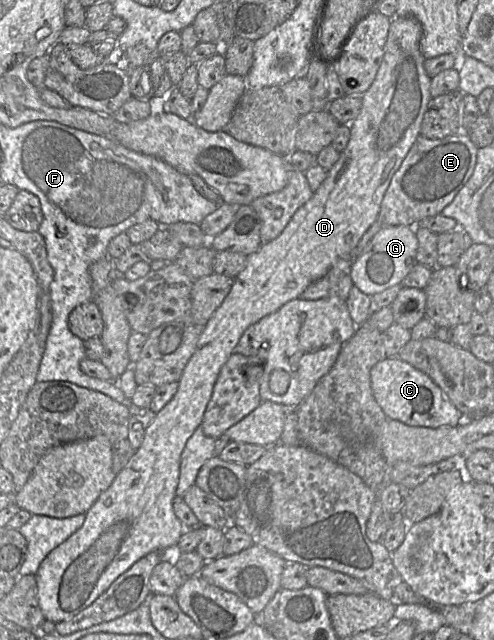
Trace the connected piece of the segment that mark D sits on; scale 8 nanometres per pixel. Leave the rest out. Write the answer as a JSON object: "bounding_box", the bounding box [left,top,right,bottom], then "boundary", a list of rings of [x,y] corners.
{"bounding_box":[35,16,431,624],"boundary":[[[397,16],[391,18],[382,63],[377,71],[372,85],[362,95],[361,111],[357,118],[349,125],[351,136],[346,148],[340,153],[339,159],[332,166],[332,168],[327,171],[326,179],[320,187],[314,191],[312,197],[294,213],[280,235],[268,243],[262,244],[256,252],[247,255],[245,268],[234,278],[234,283],[230,292],[203,327],[197,343],[197,349],[183,369],[180,379],[177,381],[178,389],[173,398],[159,412],[156,413],[153,422],[145,431],[144,439],[140,447],[135,450],[134,455],[130,458],[126,466],[116,474],[111,485],[98,497],[91,508],[85,513],[85,521],[83,525],[63,543],[54,548],[41,562],[35,574],[35,579],[37,583],[37,597],[39,606],[46,620],[56,624],[72,619],[79,612],[91,605],[121,574],[127,571],[135,562],[146,556],[148,553],[156,550],[164,551],[165,558],[167,558],[173,553],[173,551],[177,550],[178,541],[183,532],[186,530],[173,509],[173,500],[176,497],[176,488],[179,482],[181,454],[187,440],[202,423],[207,404],[211,399],[213,388],[221,367],[232,355],[239,339],[249,326],[255,324],[263,317],[277,311],[288,301],[299,298],[302,292],[311,283],[322,278],[338,259],[352,258],[352,251],[356,248],[360,239],[369,227],[377,220],[383,197],[390,185],[393,175],[400,168],[410,148],[421,133],[422,121],[431,99],[431,78],[428,76],[424,68],[425,57],[423,56],[420,48],[420,41],[423,35],[422,26],[417,19],[411,16]]]}

